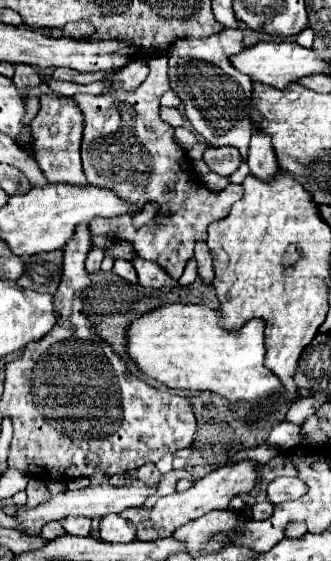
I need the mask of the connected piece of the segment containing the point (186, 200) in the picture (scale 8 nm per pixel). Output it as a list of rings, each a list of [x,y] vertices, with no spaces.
[[[154,56],[150,62],[150,74],[148,78],[136,88],[136,90],[112,90],[108,94],[76,94],[72,100],[84,114],[84,138],[82,138],[82,166],[86,180],[94,186],[104,186],[114,190],[120,198],[126,198],[136,204],[146,204],[154,200],[158,204],[158,210],[166,214],[164,224],[146,224],[142,228],[132,226],[132,216],[116,216],[116,218],[96,218],[90,224],[92,234],[108,234],[118,240],[128,240],[134,244],[134,250],[140,258],[158,262],[172,278],[180,278],[184,272],[186,262],[194,256],[194,242],[206,240],[206,228],[210,222],[224,218],[232,204],[242,198],[242,186],[230,184],[224,188],[224,192],[212,192],[208,190],[192,170],[192,162],[188,160],[184,148],[180,148],[174,142],[174,128],[168,126],[168,122],[162,122],[158,110],[160,110],[160,96],[168,90],[168,76],[166,76],[166,56]]]

